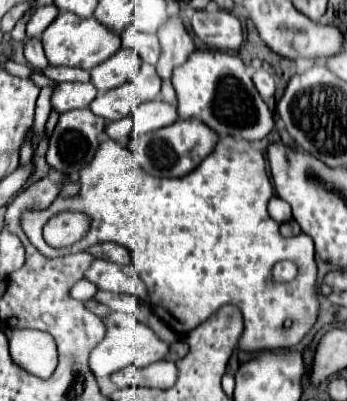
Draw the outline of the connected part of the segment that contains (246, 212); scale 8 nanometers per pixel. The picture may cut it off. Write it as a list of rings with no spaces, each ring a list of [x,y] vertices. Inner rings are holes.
[[[220,137],[220,141],[216,143],[214,151],[198,165],[196,171],[188,173],[186,177],[178,177],[178,179],[164,179],[164,177],[148,177],[148,173],[142,173],[142,169],[138,165],[130,165],[130,159],[128,159],[128,149],[122,147],[120,143],[112,141],[112,139],[104,139],[100,143],[100,149],[96,153],[96,157],[92,159],[92,165],[88,165],[88,169],[82,169],[80,171],[80,191],[76,193],[76,197],[56,197],[46,209],[26,209],[22,213],[22,219],[20,219],[20,225],[22,225],[22,231],[26,233],[26,237],[30,239],[30,243],[46,257],[54,259],[54,257],[64,257],[64,255],[72,255],[72,253],[80,253],[84,251],[84,245],[92,247],[96,243],[118,243],[122,247],[126,247],[132,255],[132,265],[134,269],[138,271],[140,279],[146,283],[148,287],[148,295],[150,295],[150,303],[152,303],[152,309],[156,315],[160,315],[160,319],[164,323],[168,323],[178,335],[186,335],[188,331],[192,331],[196,325],[200,325],[202,321],[206,321],[210,315],[214,315],[222,305],[236,305],[240,307],[242,315],[244,315],[244,337],[240,339],[240,349],[244,347],[244,351],[256,351],[256,349],[284,349],[284,347],[294,347],[302,341],[302,337],[312,329],[316,317],[318,317],[318,297],[314,293],[314,287],[316,287],[316,260],[315,260],[315,247],[312,239],[305,233],[301,233],[295,237],[285,238],[278,233],[278,223],[268,215],[266,211],[266,205],[268,201],[272,199],[272,185],[270,185],[270,179],[266,175],[266,163],[264,163],[264,157],[260,151],[256,151],[248,141],[240,141],[236,137]],[[60,211],[84,211],[92,217],[92,231],[88,233],[88,237],[84,237],[82,241],[70,245],[68,249],[54,249],[50,247],[44,239],[42,239],[42,227],[44,223],[60,213]],[[282,259],[292,259],[298,267],[300,267],[300,275],[290,281],[290,283],[274,283],[272,281],[272,267],[274,263],[282,261]],[[290,317],[294,321],[294,325],[290,329],[284,327],[284,319]]]

